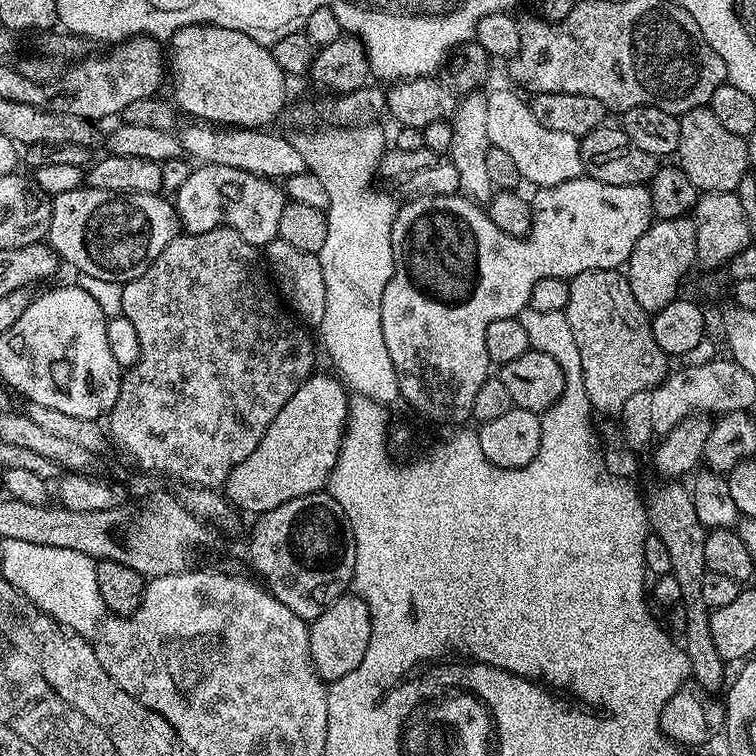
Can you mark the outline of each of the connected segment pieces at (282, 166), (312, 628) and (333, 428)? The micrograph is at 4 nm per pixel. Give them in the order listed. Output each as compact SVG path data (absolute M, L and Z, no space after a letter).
M196 126L200 128L188 128L185 132L181 131L179 133L180 138L180 147L182 149L183 155L185 157L191 158L197 165L202 164L213 164L214 166L234 166L234 170L246 170L250 174L254 174L255 176L264 176L267 180L274 180L277 182L286 181L292 175L302 174L306 171L304 162L302 160L302 154L298 154L298 150L294 145L292 145L291 139L286 135L279 136L276 132L268 132L272 130L265 130L264 128L232 128L231 130L213 130L211 127L208 126Z
M345 594L338 597L333 604L316 620L308 624L308 637L310 638L310 654L312 664L319 672L321 680L331 682L350 674L362 657L366 655L366 646L370 646L370 610L362 597L355 594Z
M313 374L304 380L294 390L290 402L274 414L274 422L270 422L254 452L230 470L222 492L233 509L259 514L282 506L282 502L290 502L290 498L321 491L338 462L349 403L349 393L335 375Z

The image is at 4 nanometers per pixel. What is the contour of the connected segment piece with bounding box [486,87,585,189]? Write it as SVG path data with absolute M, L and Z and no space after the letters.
M496 88L487 93L486 134L489 145L495 151L497 148L516 167L517 174L536 184L537 189L553 188L585 175L579 139L558 130L546 130L546 126L534 118L531 103L519 91L508 88Z

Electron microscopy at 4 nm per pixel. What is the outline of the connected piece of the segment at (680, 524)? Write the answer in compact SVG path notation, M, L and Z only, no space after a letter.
M664 482L661 483L661 488L657 490L656 493L653 494L652 497L647 497L646 507L648 509L648 527L658 538L662 538L662 543L665 544L666 550L670 554L670 566L672 567L671 576L674 577L678 581L678 586L682 590L682 605L685 608L686 612L686 630L682 635L682 647L684 652L688 656L688 667L690 669L691 679L694 681L696 679L695 687L697 689L703 690L705 693L708 691L708 694L716 694L716 691L719 690L720 687L723 689L726 684L726 676L724 680L724 668L726 668L726 662L721 656L718 654L718 649L714 646L714 637L710 634L710 610L706 606L706 602L702 602L702 578L704 577L704 573L708 571L708 567L706 566L706 542L704 541L704 537L706 535L705 526L698 520L697 511L694 510L694 502L692 501L692 493L689 491L687 487L683 488L683 483L680 482Z

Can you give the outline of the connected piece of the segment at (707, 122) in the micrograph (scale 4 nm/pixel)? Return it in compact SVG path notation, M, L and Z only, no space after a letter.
M695 108L680 117L680 145L676 151L678 167L694 182L697 193L735 192L742 178L750 170L748 141L738 134L730 134L711 108Z

